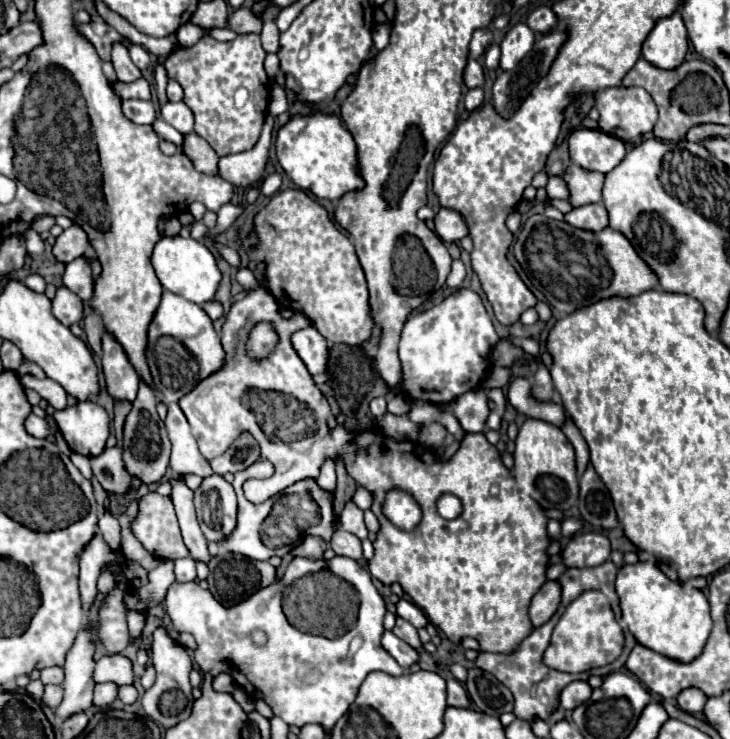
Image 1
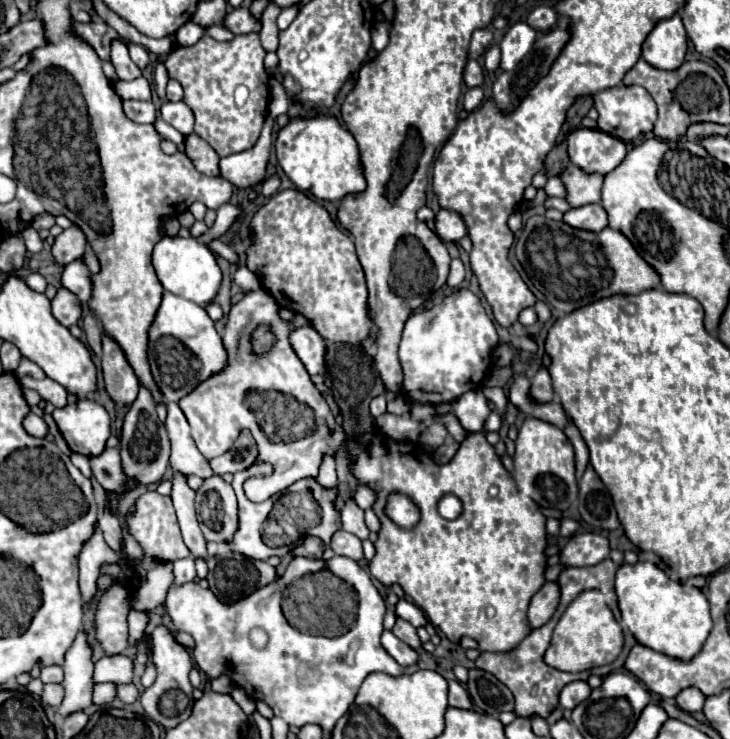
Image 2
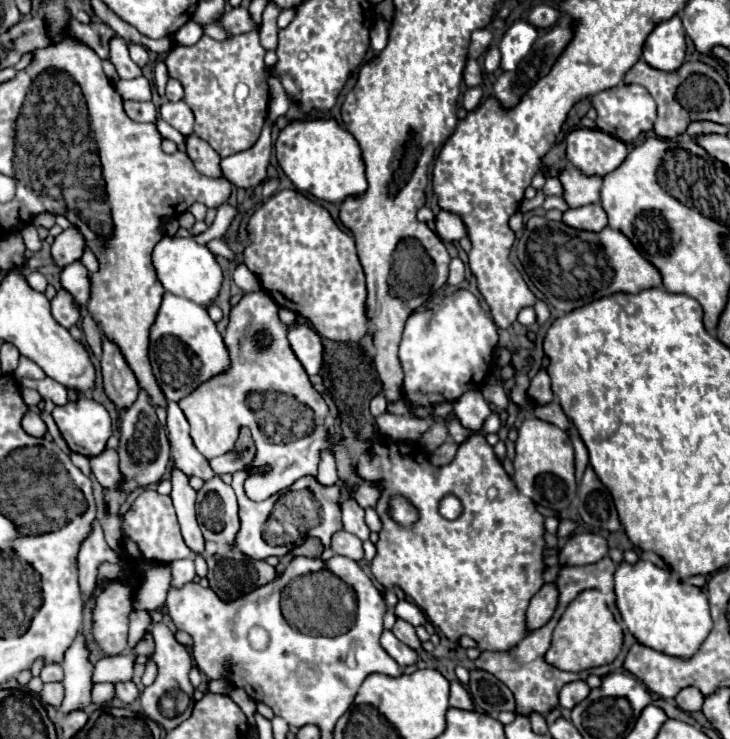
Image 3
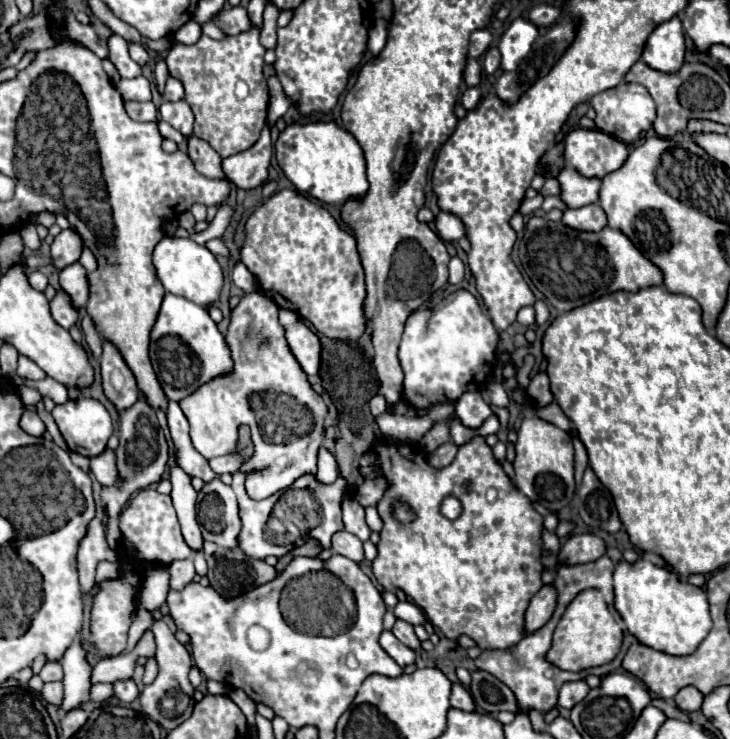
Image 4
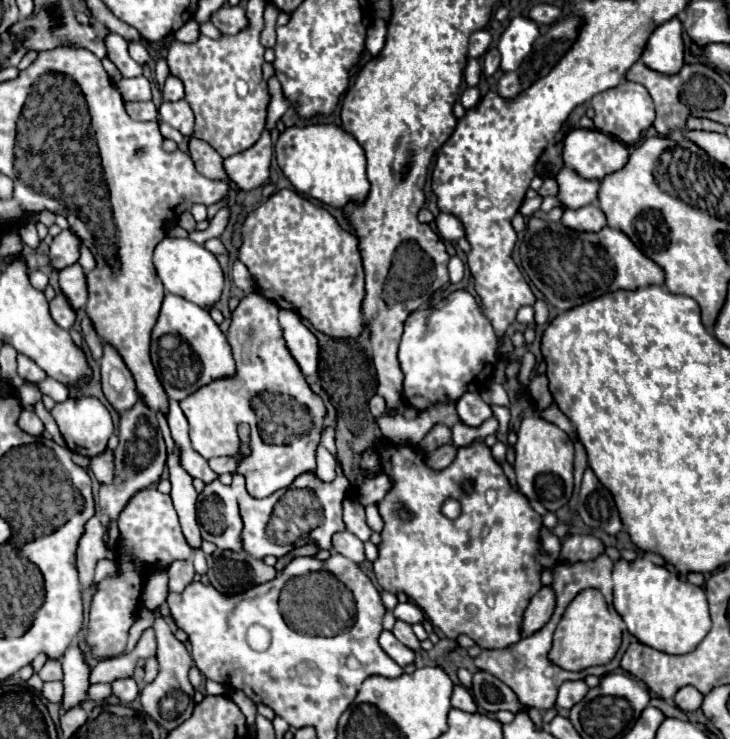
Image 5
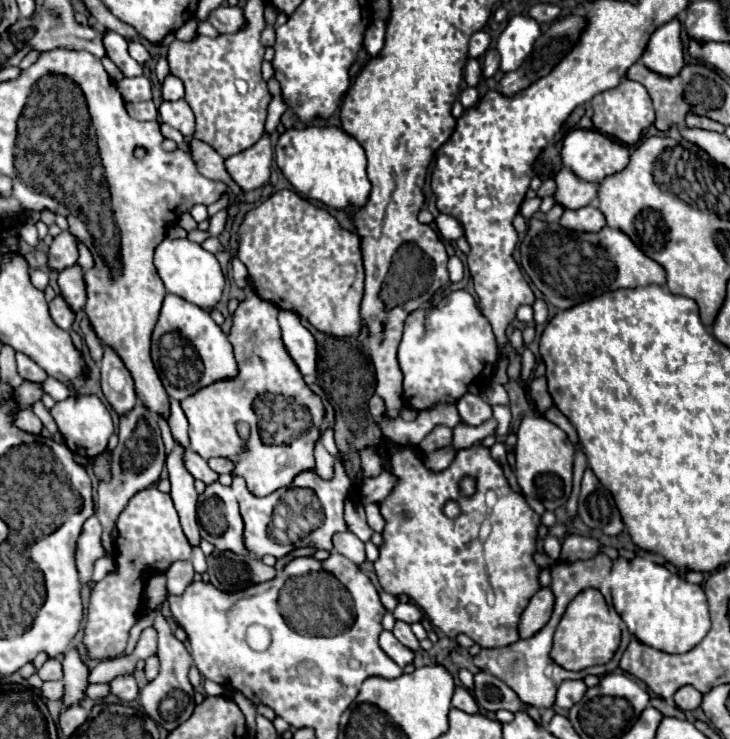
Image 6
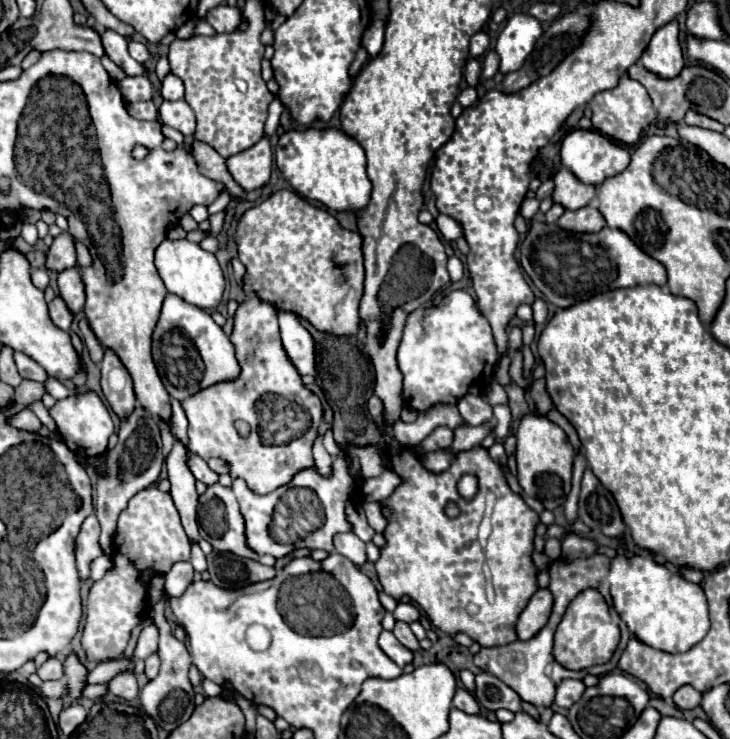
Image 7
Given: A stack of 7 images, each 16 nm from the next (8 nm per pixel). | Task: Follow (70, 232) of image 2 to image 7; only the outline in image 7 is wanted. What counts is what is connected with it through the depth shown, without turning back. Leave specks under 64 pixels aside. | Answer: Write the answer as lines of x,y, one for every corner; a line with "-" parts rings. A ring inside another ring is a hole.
62,232
60,236
56,236
48,250
48,260
46,260
48,270
62,272
66,268
76,266
76,246
74,244
76,240
68,232

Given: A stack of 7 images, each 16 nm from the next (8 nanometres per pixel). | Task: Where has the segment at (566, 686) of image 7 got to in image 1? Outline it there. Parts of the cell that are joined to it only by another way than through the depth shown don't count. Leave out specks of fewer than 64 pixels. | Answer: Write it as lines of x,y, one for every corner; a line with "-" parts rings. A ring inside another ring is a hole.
572,682
562,690
560,706
566,710
574,710
576,706
584,704
590,694
592,694
592,688
588,682

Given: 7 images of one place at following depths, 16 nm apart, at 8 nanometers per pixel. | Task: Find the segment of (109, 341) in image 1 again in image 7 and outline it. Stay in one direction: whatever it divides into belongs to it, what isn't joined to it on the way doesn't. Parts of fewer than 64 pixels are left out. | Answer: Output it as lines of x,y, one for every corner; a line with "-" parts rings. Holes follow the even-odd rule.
104,350
104,358
100,362
102,370
102,392
112,406
112,410
124,418
136,406
136,394
132,386
132,376
124,368
122,360
110,350

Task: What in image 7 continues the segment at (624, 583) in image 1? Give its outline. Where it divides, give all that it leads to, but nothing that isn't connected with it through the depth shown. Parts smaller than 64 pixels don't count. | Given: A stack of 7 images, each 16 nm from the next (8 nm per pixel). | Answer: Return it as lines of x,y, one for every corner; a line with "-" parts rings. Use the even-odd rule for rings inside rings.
616,556
610,568
610,592
614,608
626,622
628,630
644,644
670,654
688,652
710,628
708,602
700,584
672,574
666,566
656,564
648,556

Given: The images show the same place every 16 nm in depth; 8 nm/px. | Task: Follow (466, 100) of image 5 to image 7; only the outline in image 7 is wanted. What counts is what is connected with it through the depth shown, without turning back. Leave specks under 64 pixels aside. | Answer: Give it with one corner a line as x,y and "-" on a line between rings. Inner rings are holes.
466,88
466,90
462,90
460,96
458,96
458,102
462,104
462,108
472,106
476,100
478,100
478,90
476,90
476,88

